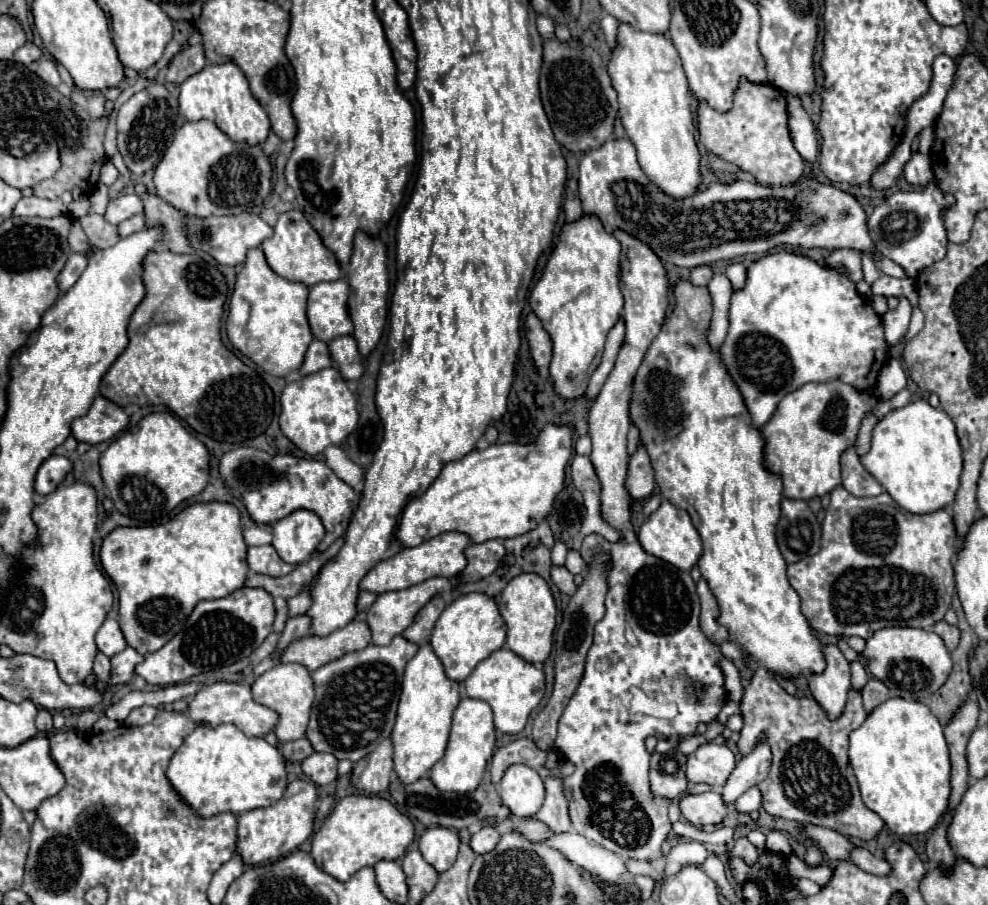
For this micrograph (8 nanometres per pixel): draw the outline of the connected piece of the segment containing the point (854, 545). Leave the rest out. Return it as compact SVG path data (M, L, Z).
M838 485L830 493L820 551L788 565L788 581L802 601L802 613L810 627L820 633L836 637L858 635L868 639L874 631L884 627L932 629L944 619L950 607L954 587L952 559L958 551L958 543L954 519L946 509L914 515L900 509L888 493L860 499Z

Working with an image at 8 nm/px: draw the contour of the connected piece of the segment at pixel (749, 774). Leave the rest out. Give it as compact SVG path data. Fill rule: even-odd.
M758 745L750 755L742 757L728 781L722 785L722 799L726 805L732 805L746 789L754 787L768 775L772 753L768 751L768 745Z

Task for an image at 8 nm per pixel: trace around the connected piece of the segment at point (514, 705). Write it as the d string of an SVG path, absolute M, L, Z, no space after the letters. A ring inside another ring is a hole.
M508 647L496 649L488 659L476 665L472 675L464 681L466 695L474 699L484 699L494 711L494 725L502 733L520 733L528 721L528 715L538 707L546 691L544 671L534 663L524 661L520 655Z

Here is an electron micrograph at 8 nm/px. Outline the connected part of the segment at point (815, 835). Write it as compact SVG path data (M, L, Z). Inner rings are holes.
M802 825L800 833L804 833L808 839L816 841L828 859L848 861L852 841L848 837L840 835L838 831L832 831L828 827L818 827L818 825Z

